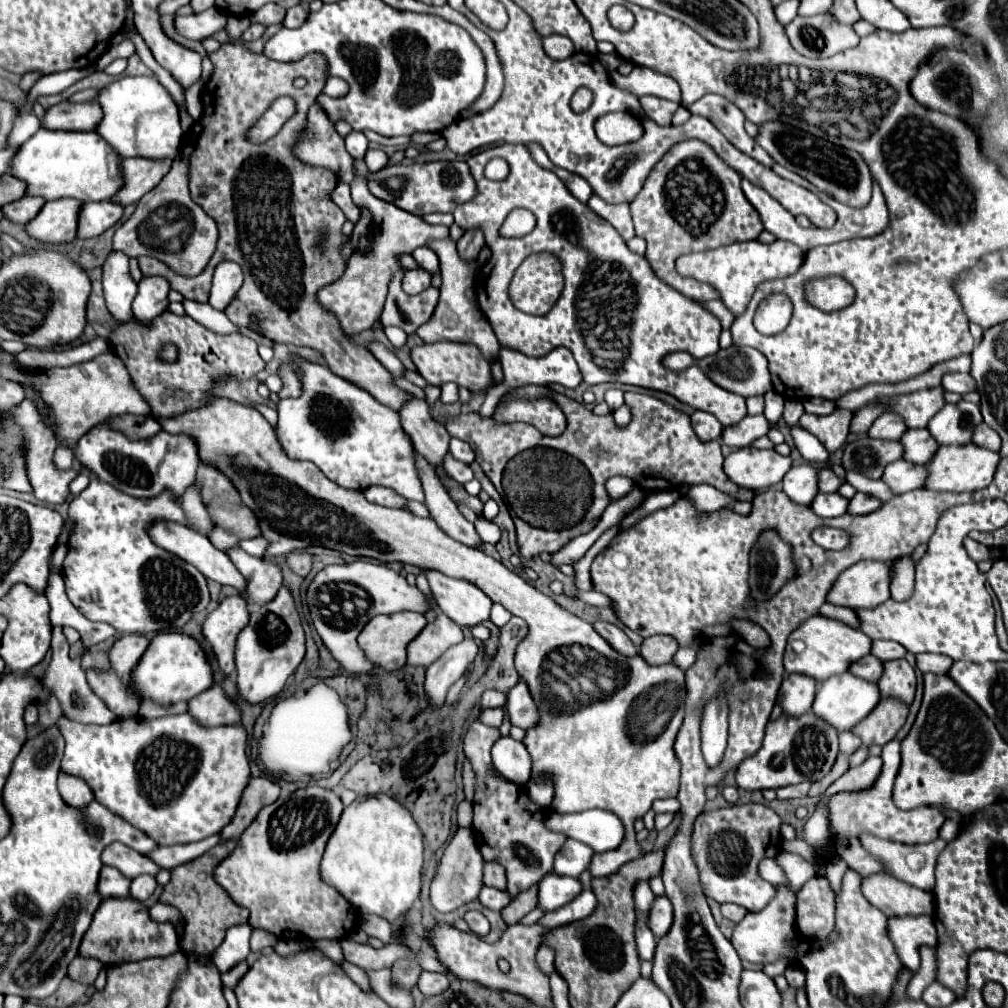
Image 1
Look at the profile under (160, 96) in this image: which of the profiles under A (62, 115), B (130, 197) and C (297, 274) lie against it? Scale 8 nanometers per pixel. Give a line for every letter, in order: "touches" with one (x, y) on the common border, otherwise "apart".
A: touches (101, 113)
B: touches (147, 158)
C: touches (181, 141)

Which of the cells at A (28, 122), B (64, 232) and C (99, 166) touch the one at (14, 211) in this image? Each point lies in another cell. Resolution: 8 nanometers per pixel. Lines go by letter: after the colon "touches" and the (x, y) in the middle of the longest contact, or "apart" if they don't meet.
A: apart
B: touches (36, 215)
C: touches (35, 197)

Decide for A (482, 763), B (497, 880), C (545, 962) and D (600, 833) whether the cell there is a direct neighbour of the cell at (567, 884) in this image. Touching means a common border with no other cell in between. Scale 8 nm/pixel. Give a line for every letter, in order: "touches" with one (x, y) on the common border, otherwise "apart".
A: touches (543, 876)
B: apart
C: apart
D: apart

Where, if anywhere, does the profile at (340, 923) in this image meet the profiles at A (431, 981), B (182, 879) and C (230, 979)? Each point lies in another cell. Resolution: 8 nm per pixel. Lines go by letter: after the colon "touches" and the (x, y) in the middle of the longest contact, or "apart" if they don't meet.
A: apart
B: touches (226, 890)
C: apart

